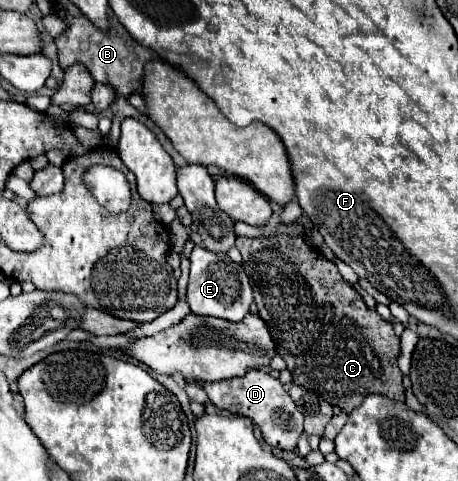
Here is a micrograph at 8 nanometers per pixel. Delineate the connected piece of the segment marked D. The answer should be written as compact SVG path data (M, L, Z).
M249 369L243 377L233 377L225 381L215 383L203 383L203 389L207 391L211 403L219 409L227 409L235 415L245 415L253 419L253 423L259 427L263 439L267 445L275 449L289 449L293 451L297 447L297 439L303 433L303 415L285 391L285 387L279 383L279 379L271 377L269 373Z

